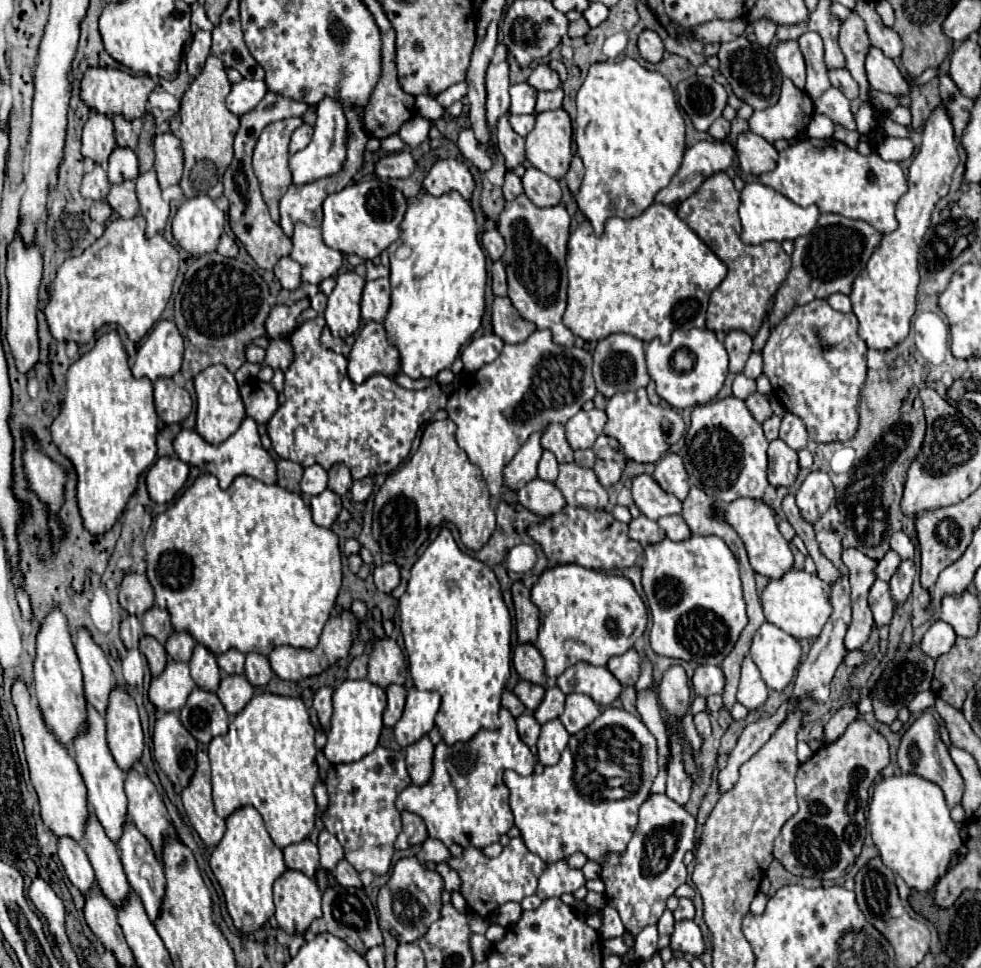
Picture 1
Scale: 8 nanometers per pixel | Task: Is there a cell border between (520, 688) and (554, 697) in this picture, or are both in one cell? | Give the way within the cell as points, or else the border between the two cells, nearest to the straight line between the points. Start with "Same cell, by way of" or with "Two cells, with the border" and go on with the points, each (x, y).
Two cells, with the border (532, 712), (538, 707), (538, 704), (541, 704), (541, 701), (545, 696), (545, 687)

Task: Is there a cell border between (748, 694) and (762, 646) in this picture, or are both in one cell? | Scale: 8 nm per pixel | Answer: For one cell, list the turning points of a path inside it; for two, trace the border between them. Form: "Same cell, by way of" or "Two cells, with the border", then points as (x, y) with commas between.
Two cells, with the border (748, 656), (751, 656), (755, 665), (759, 668), (761, 677), (767, 684), (769, 691)

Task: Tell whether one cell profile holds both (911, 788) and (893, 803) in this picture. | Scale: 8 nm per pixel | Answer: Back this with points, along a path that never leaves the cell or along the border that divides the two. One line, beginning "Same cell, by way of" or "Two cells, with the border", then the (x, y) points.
Same cell, by way of (904, 803)

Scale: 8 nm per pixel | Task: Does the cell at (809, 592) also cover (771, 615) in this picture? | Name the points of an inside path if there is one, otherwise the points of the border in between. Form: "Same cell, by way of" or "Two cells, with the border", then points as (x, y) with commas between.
Same cell, by way of (793, 607)

